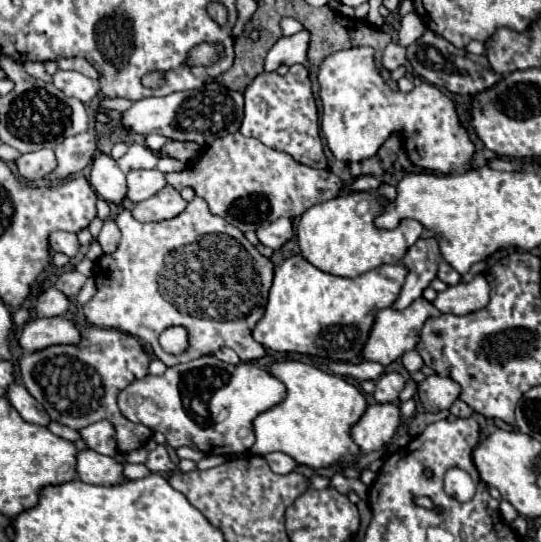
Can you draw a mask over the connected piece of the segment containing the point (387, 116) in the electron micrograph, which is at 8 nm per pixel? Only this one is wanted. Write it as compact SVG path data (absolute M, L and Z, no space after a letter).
M348 48L324 58L318 70L322 100L322 132L338 160L358 162L370 158L392 132L400 132L404 148L416 168L438 174L466 172L474 154L466 130L460 126L452 100L434 84L422 82L412 92L392 92L374 66L374 50Z

